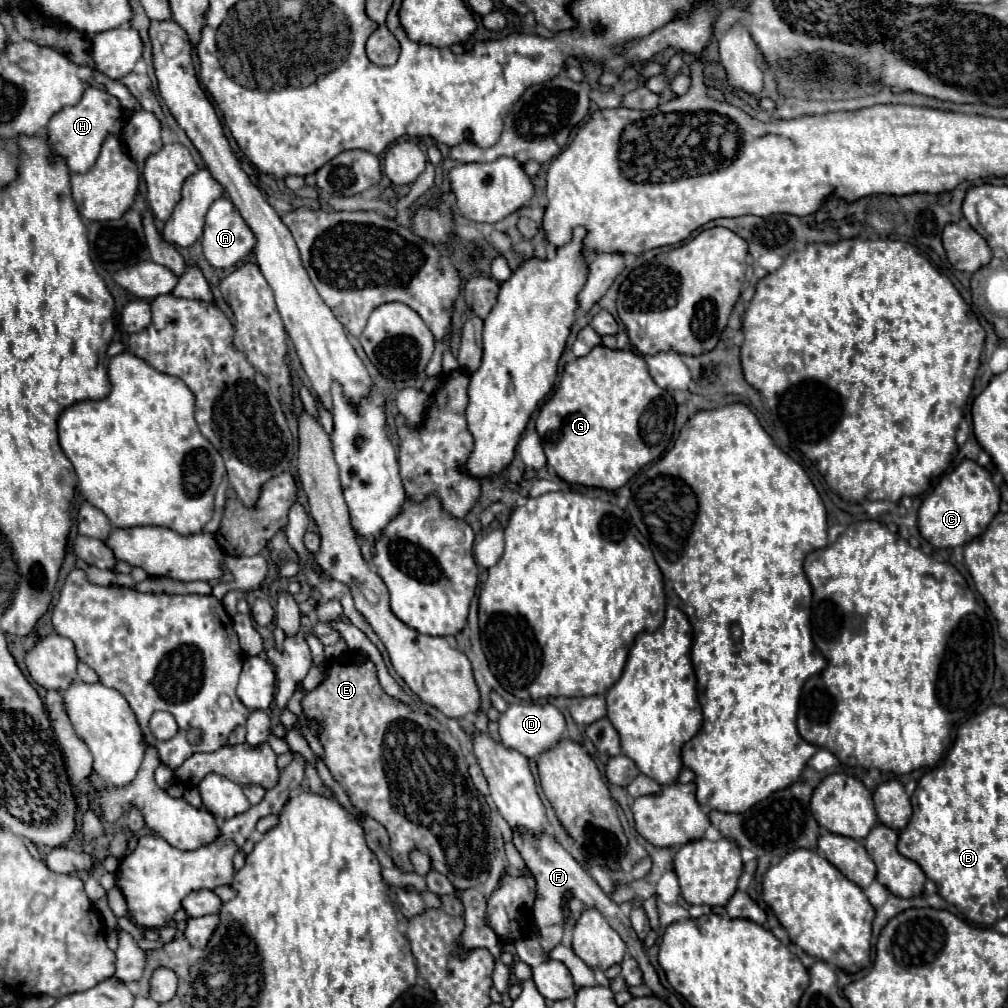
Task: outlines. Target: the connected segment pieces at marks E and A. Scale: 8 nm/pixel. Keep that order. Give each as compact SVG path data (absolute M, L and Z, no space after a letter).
M346 652L334 660L328 662L328 668L326 668L326 678L322 680L322 684L318 688L314 688L312 692L308 692L302 700L302 712L308 720L316 720L320 724L320 734L318 734L318 740L322 742L324 746L324 762L328 766L328 770L332 772L334 780L344 788L344 792L348 794L352 806L356 806L360 812L364 812L366 816L374 818L376 822L380 822L386 830L388 830L388 836L390 836L390 854L392 854L392 860L394 860L394 866L398 870L404 870L404 872L414 872L414 866L410 862L410 852L412 850L422 850L430 856L432 860L432 870L444 874L456 888L464 890L464 888L478 888L482 886L486 880L488 880L488 874L490 874L490 862L494 860L496 856L496 848L494 848L494 836L490 834L490 808L486 804L486 798L476 792L474 784L472 784L472 778L468 776L468 764L464 760L464 754L462 754L462 748L458 744L458 740L450 734L450 730L442 724L438 724L434 718L430 718L426 712L418 710L418 708L412 708L392 696L388 696L380 682L378 682L378 676L376 676L376 666L374 662L364 656L364 654L356 654L356 652Z
M222 196L216 202L212 202L208 214L206 214L206 224L204 224L204 236L202 236L202 250L206 260L214 268L232 268L238 262L242 262L254 248L256 236L246 224L246 220L240 216L238 208L232 204L230 198Z

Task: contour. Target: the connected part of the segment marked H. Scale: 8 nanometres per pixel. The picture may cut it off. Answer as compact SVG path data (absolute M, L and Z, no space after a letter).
M88 86L78 104L66 106L50 118L46 134L48 134L52 152L56 156L66 158L70 172L88 172L88 168L92 168L92 164L96 162L96 156L100 154L100 146L104 138L110 136L112 132L120 134L122 126L124 126L124 112L120 108L118 98L110 96L104 88Z

